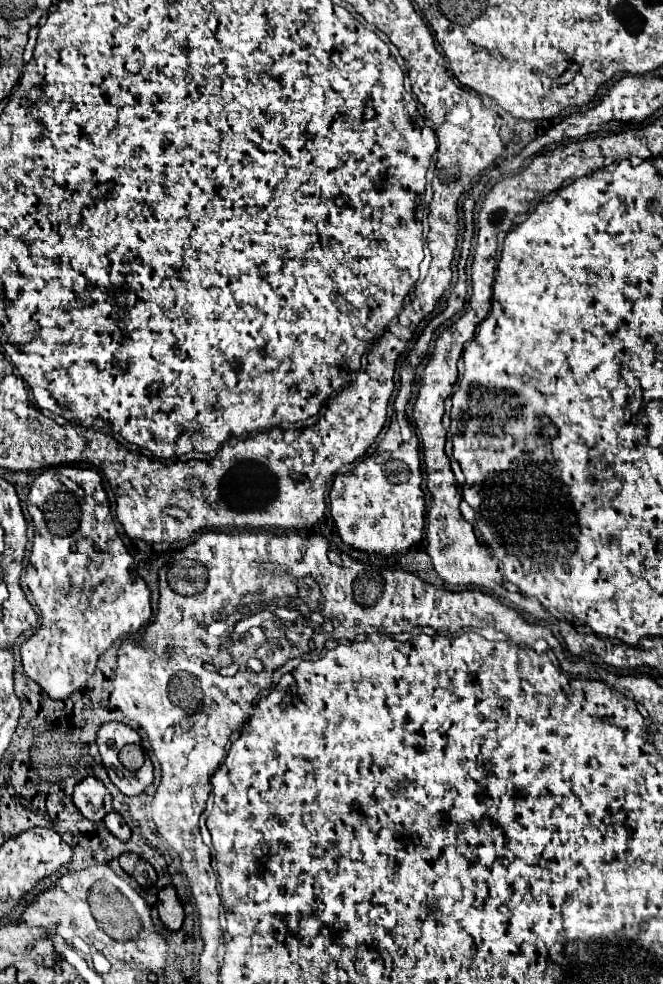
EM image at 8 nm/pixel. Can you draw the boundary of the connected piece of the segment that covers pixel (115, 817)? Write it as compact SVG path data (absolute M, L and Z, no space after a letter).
M110 812L110 814L104 818L104 824L106 824L106 828L108 828L118 840L122 840L122 842L128 842L128 840L130 840L130 828L128 828L128 824L124 822L124 818L122 818L120 814Z

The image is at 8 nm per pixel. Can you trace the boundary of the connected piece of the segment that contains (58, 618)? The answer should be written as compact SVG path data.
M76 466L46 468L32 484L28 494L28 512L34 522L32 552L26 566L26 584L40 608L40 628L20 646L24 672L54 698L70 698L94 674L96 660L116 640L140 634L152 616L150 588L132 570L132 556L118 536L110 514L110 502L96 470Z

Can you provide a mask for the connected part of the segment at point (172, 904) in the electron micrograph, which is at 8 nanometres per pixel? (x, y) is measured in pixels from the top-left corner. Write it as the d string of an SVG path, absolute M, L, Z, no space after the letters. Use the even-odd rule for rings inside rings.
M166 886L160 890L158 894L158 916L160 916L160 922L164 924L166 930L180 930L182 928L182 920L184 920L184 910L182 910L182 904L180 900L176 898L176 890L174 886Z

